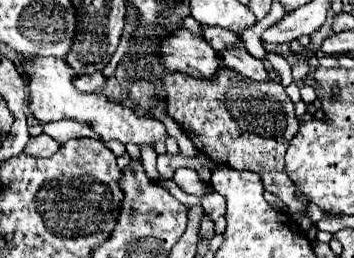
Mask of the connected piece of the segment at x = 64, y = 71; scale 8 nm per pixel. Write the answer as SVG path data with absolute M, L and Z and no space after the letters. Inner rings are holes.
M41 57L41 59L25 59L23 63L25 71L31 75L29 91L31 101L29 109L41 123L51 123L59 119L75 119L75 121L87 121L95 133L101 135L103 141L121 141L123 145L135 143L135 145L155 145L167 141L167 129L159 119L141 119L137 117L129 107L123 107L119 103L113 103L105 95L95 93L81 93L71 85L71 77L75 75L65 59L57 57Z

